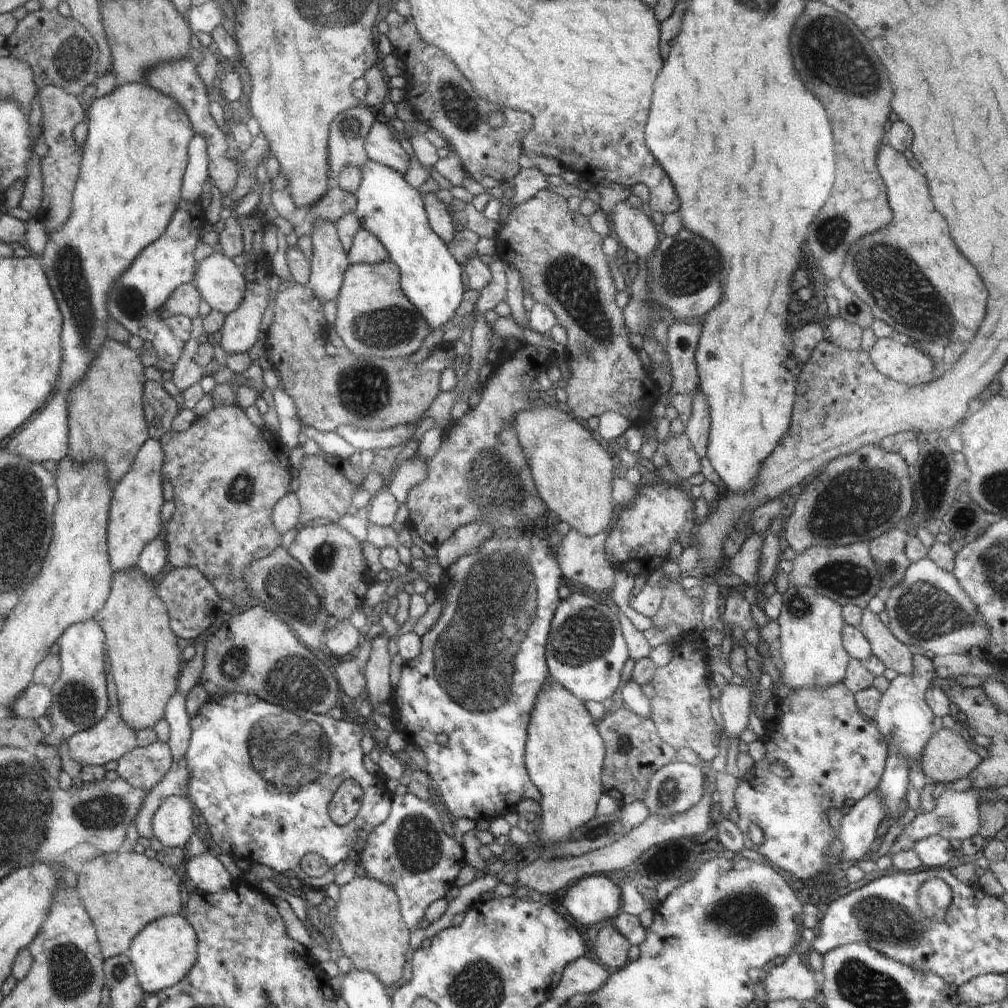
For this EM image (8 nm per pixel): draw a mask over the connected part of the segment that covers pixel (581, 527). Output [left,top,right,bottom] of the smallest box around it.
[512,403,612,535]

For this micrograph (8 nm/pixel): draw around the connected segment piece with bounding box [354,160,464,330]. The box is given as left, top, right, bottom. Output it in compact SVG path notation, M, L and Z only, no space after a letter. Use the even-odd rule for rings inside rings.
M368 160L361 168L361 173L360 186L354 193L357 200L354 212L359 218L361 228L378 238L388 251L390 260L397 263L401 273L401 290L421 312L431 330L444 326L454 316L456 308L462 302L462 294L464 294L462 270L458 262L452 258L444 239L431 226L425 210L424 197L417 188L406 181L404 173L382 163Z

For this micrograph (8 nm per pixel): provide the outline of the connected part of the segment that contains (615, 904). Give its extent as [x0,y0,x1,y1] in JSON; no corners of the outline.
[561,874,620,928]

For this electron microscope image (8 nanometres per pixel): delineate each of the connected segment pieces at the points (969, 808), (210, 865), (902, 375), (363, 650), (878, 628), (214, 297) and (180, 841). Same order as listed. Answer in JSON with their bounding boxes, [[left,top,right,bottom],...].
[[887,787,983,858],[182,852,233,894],[868,337,934,385],[335,638,373,698],[858,609,913,674],[194,252,247,315],[153,797,196,847]]

